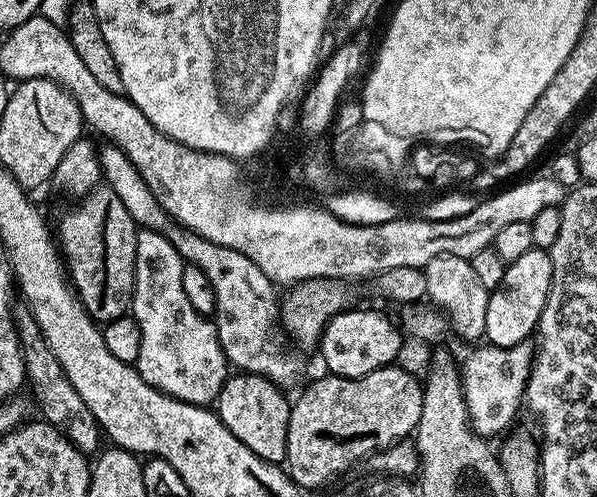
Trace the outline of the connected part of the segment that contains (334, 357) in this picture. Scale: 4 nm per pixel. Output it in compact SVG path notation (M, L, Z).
M356 308L353 312L345 310L331 316L318 345L318 353L328 367L325 369L334 376L362 378L374 370L389 367L406 343L401 329L393 321L392 324L382 313L371 312L368 308Z

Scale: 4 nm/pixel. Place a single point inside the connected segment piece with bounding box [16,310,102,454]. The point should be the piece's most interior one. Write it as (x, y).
(61, 405)

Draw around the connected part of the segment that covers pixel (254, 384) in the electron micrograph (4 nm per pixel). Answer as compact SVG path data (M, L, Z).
M252 372L232 374L214 401L214 411L230 430L230 434L234 434L238 442L254 450L258 458L271 464L283 465L292 404L280 392L283 392L281 387L264 376L256 376Z

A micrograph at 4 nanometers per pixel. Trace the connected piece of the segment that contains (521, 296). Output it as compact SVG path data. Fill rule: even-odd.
M532 247L522 254L522 258L518 258L518 262L505 267L502 282L488 294L484 331L487 343L503 348L523 344L537 331L540 315L550 294L551 277L552 257L543 248Z

